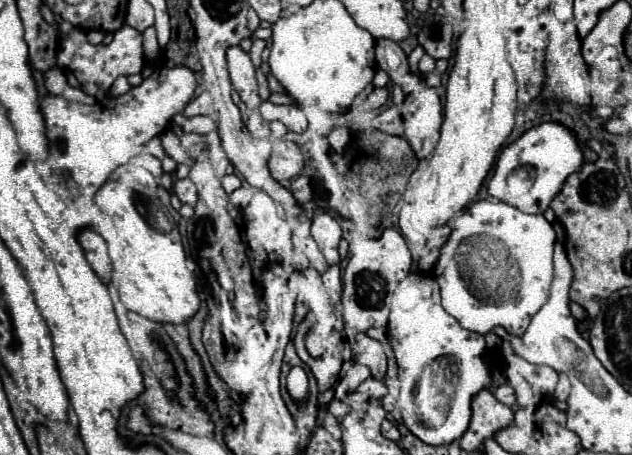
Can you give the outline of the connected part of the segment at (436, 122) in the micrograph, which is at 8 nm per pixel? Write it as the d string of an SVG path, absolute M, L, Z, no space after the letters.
M428 87L418 95L418 103L412 115L404 123L404 139L412 145L418 159L432 153L440 139L442 125L442 105L436 89Z

